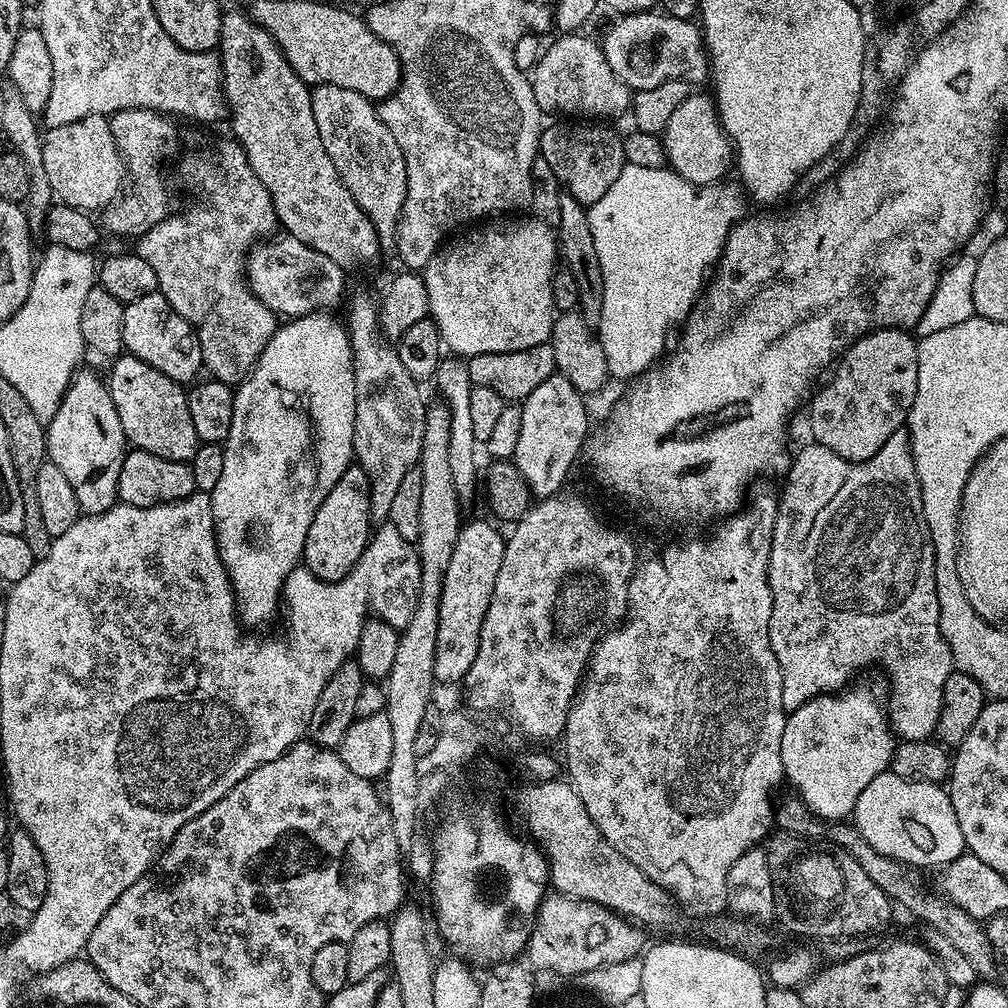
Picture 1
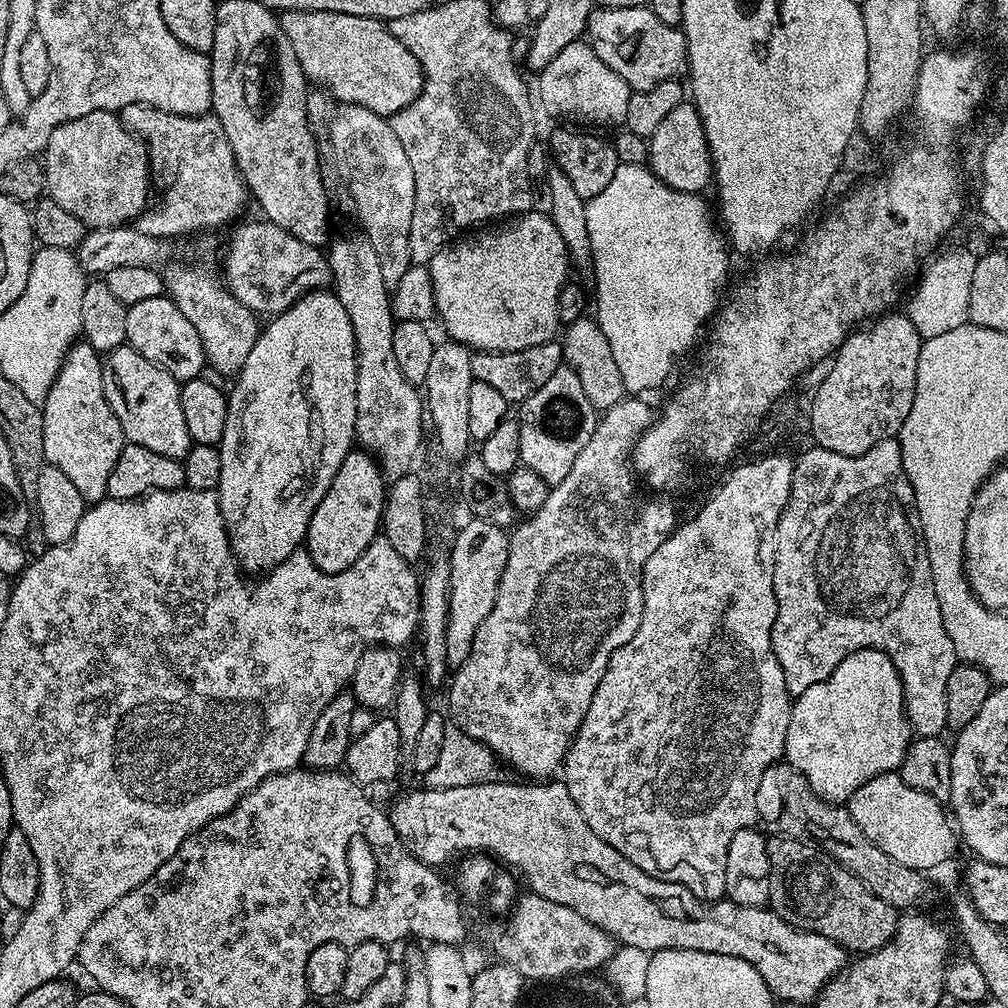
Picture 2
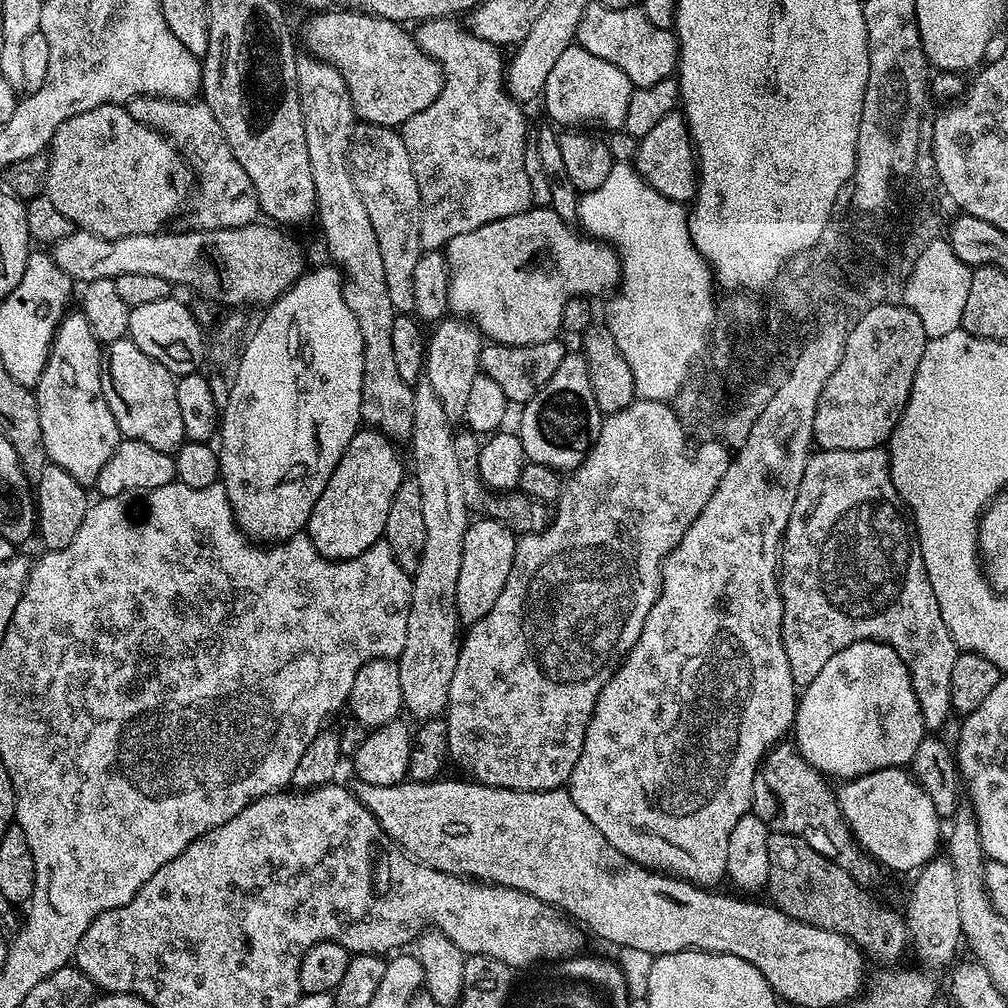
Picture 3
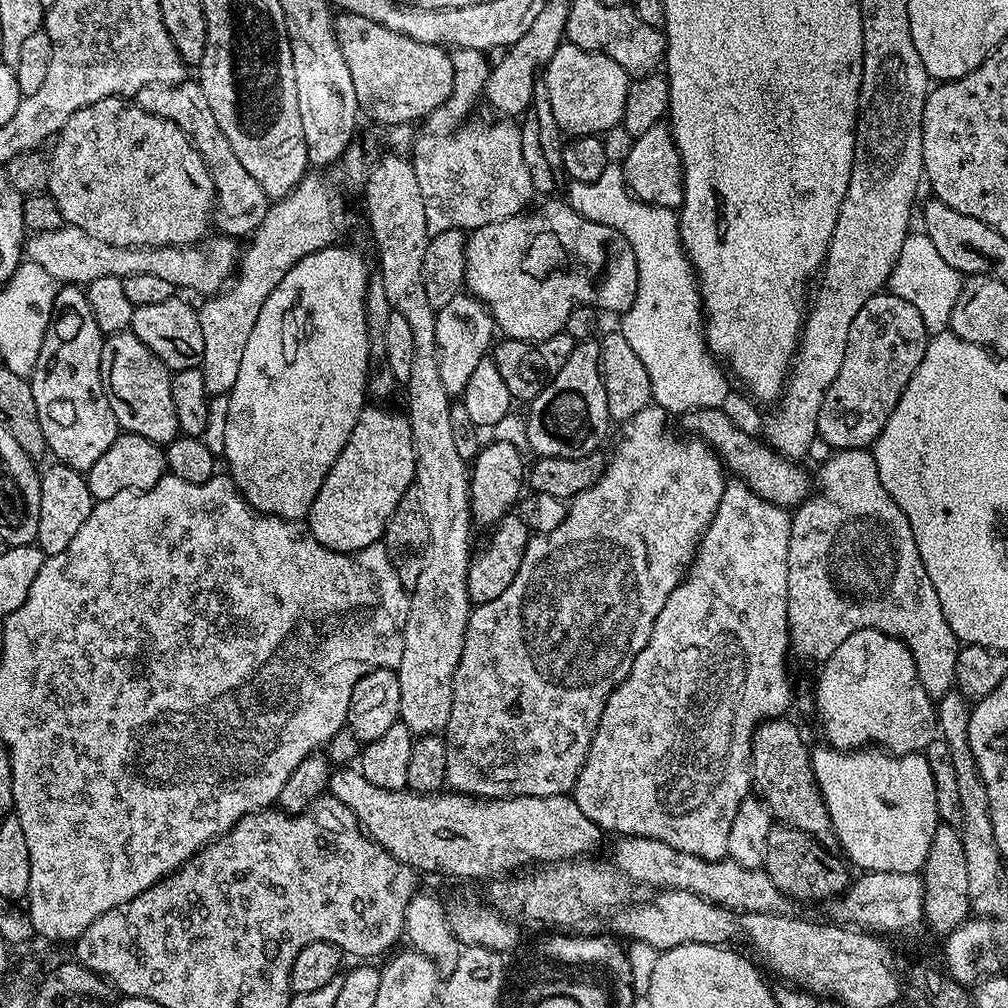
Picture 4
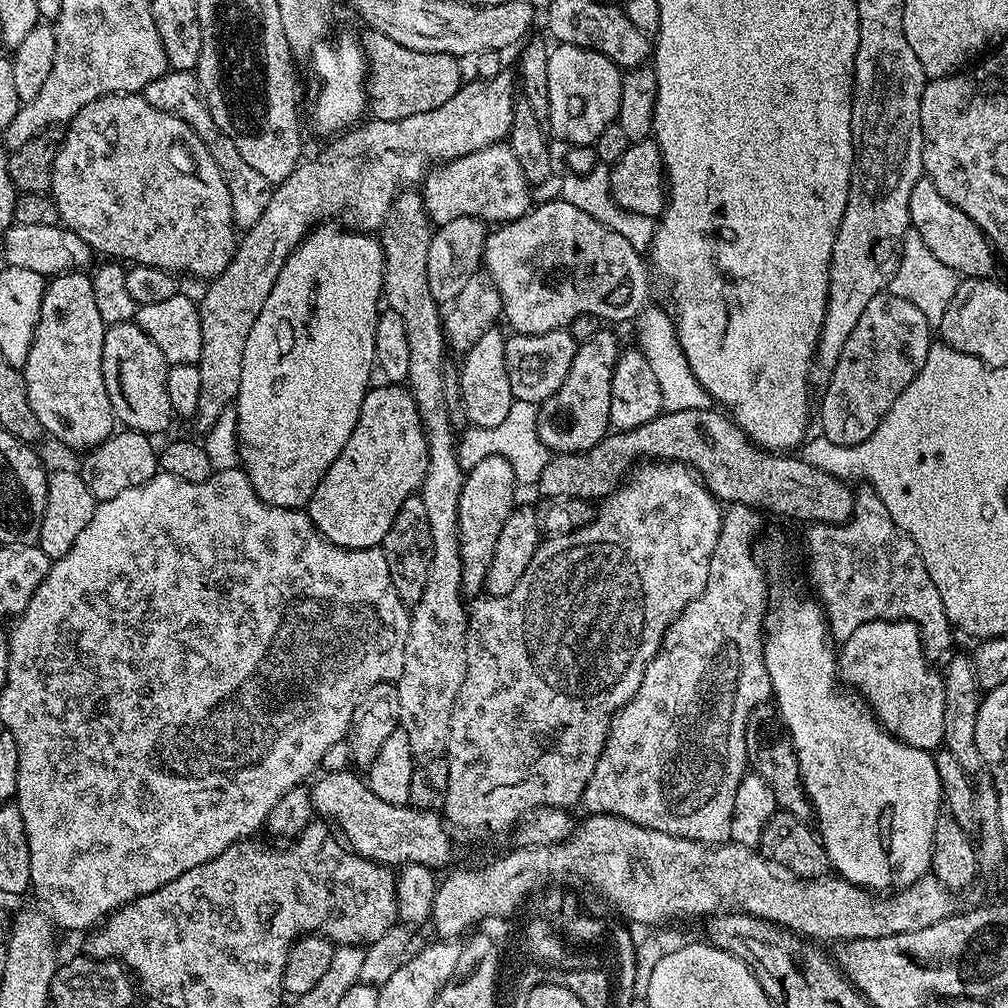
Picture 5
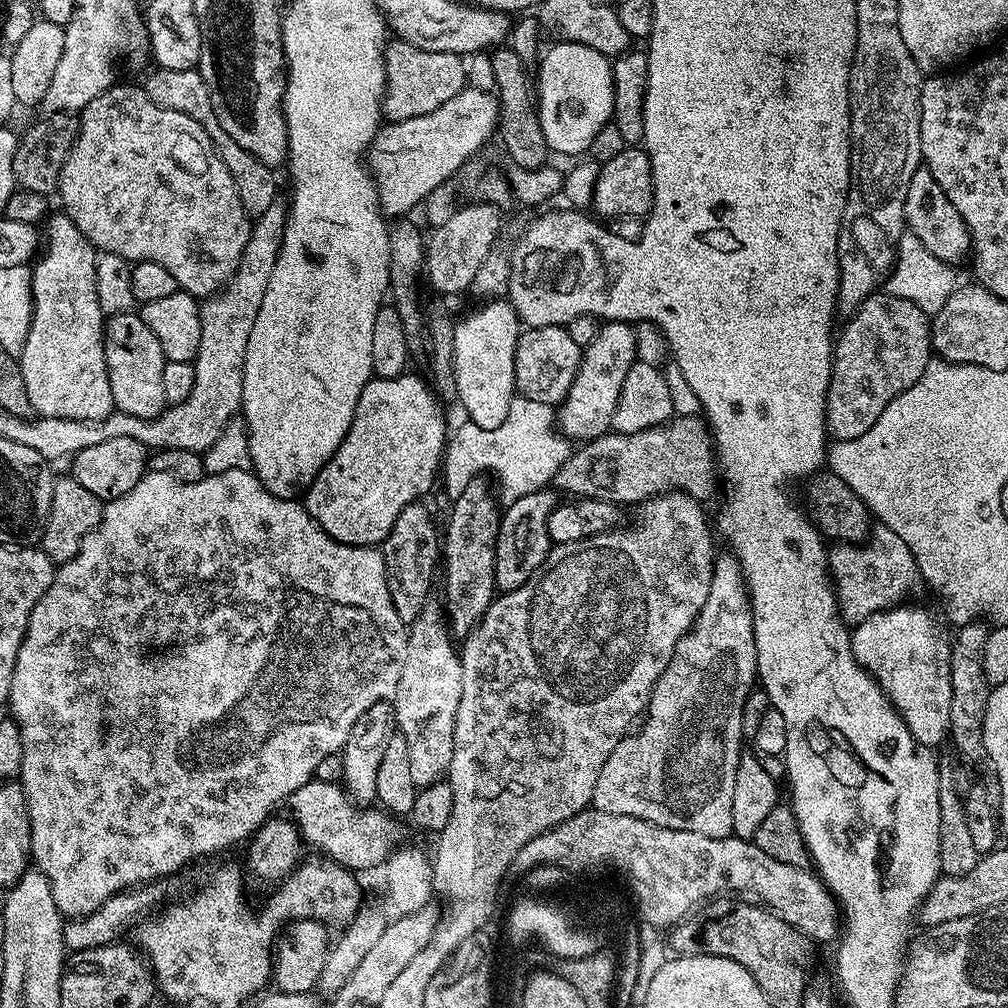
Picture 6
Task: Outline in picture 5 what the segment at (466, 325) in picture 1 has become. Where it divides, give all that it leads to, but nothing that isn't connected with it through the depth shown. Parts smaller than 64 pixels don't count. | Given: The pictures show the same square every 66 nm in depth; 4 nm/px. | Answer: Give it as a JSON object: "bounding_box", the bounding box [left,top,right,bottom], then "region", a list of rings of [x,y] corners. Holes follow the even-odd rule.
{"bounding_box":[482,200,648,334],"region":[[[565,200],[536,204],[525,216],[501,223],[484,238],[482,268],[500,295],[503,319],[508,319],[513,333],[546,334],[550,330],[567,329],[578,314],[594,314],[601,321],[635,321],[648,300],[648,268],[641,253],[622,234],[590,218],[586,210],[578,210]]]}

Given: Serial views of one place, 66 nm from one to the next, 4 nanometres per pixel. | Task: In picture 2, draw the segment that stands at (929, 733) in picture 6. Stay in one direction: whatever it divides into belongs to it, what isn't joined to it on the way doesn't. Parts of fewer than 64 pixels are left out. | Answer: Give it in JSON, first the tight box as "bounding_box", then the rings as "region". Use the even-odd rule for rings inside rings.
{"bounding_box":[783,648,913,805],"region":[[[863,648],[842,658],[830,678],[810,686],[810,690],[793,699],[783,759],[795,771],[801,772],[823,800],[829,804],[843,805],[874,777],[895,773],[913,739],[912,726],[904,712],[902,678],[894,662],[884,652]]]}

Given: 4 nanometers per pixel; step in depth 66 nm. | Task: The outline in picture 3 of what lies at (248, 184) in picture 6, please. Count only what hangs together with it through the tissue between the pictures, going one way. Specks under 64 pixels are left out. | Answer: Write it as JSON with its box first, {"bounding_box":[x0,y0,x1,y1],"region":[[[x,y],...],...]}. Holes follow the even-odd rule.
{"bounding_box":[126,96,261,232],"region":[[[136,96],[127,101],[126,107],[132,118],[163,132],[187,160],[198,189],[190,200],[193,229],[209,232],[257,223],[261,211],[254,182],[250,182],[250,174],[246,174],[238,158],[234,158],[234,150],[230,150],[230,142],[226,142],[226,134],[222,126],[218,126],[214,110],[210,110],[203,99],[167,100],[161,96]]]}

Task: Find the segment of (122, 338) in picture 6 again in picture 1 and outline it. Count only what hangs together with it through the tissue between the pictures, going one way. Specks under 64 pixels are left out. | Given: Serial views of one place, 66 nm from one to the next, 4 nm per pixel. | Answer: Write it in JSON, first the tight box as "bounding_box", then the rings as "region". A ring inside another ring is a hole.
{"bounding_box":[106,354,198,462],"region":[[[121,354],[111,361],[112,369],[106,375],[106,383],[110,398],[114,398],[114,410],[118,410],[118,418],[122,421],[122,430],[126,434],[132,448],[140,448],[150,454],[158,454],[158,458],[166,458],[174,462],[191,462],[198,447],[194,434],[194,421],[190,418],[187,391],[174,383],[162,370],[154,370],[137,356]]]}

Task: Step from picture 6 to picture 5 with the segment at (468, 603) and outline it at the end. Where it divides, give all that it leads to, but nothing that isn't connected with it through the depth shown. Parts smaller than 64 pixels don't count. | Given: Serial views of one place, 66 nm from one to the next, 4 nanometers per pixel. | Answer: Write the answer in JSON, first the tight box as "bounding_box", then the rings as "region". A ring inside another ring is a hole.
{"bounding_box":[458,456,518,598],"region":[[[487,456],[478,462],[478,466],[467,469],[462,482],[462,494],[458,498],[458,546],[465,597],[476,598],[484,592],[486,570],[490,570],[494,546],[498,546],[498,534],[502,534],[506,518],[510,518],[513,508],[518,504],[516,488],[518,481],[514,466],[510,466],[505,456]]]}

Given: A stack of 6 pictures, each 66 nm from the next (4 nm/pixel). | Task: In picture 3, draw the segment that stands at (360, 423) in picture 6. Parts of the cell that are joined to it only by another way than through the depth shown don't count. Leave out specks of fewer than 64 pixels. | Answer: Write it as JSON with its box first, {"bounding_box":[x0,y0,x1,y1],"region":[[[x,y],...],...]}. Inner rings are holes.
{"bounding_box":[306,430,406,560],"region":[[[358,430],[350,438],[334,474],[330,474],[330,482],[326,482],[326,490],[310,510],[306,535],[322,558],[349,560],[383,537],[390,502],[394,502],[398,486],[406,478],[406,464],[400,461],[396,448],[393,441],[375,430]]]}

